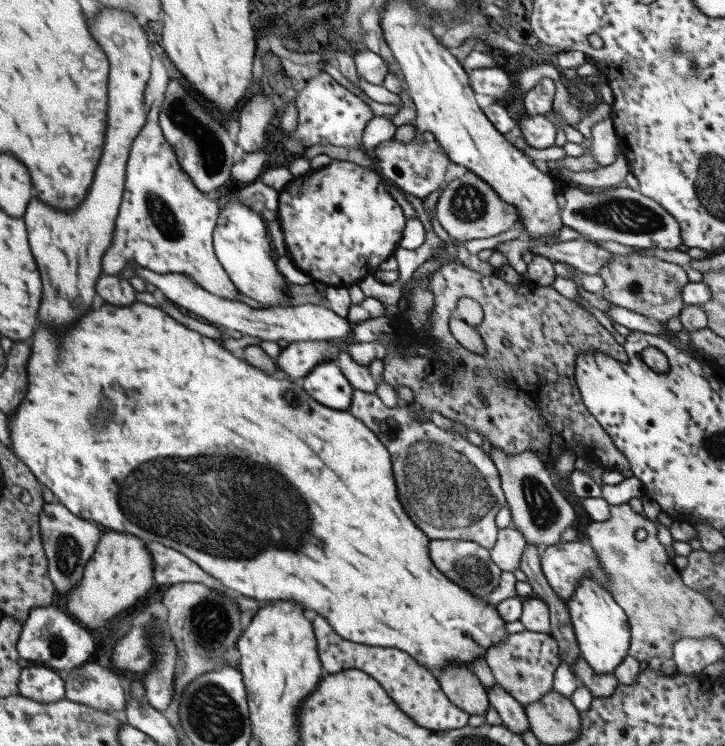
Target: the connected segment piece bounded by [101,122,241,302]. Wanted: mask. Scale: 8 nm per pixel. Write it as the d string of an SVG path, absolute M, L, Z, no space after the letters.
M145 122L141 132L137 134L135 142L131 144L129 150L129 160L125 168L125 188L123 188L123 198L121 198L121 208L115 218L115 232L111 246L105 250L101 258L101 276L115 276L119 274L127 260L133 260L137 266L151 270L155 274L185 274L189 276L195 286L201 290L223 298L231 302L239 302L239 292L233 286L231 278L219 264L215 252L213 252L213 230L215 230L215 220L219 214L219 198L207 198L199 194L191 180L179 170L163 134L159 122Z

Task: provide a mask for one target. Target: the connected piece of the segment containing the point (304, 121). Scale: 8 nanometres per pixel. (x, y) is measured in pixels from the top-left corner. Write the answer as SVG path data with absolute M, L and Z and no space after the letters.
M327 72L307 80L307 84L295 94L295 108L297 108L297 130L291 132L291 138L301 138L305 148L311 146L337 146L345 150L359 150L361 148L361 134L365 124L373 118L373 110L353 96L347 88L339 86Z

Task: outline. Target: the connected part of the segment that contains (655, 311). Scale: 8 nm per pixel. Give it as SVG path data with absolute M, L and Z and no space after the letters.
M629 252L629 254L611 254L611 258L603 264L599 270L599 276L603 278L601 296L603 300L609 300L611 306L619 306L631 312L637 312L647 318L655 318L657 322L665 324L671 316L681 314L681 292L689 284L687 274L681 270L681 266L663 262L655 256L649 256L647 252Z

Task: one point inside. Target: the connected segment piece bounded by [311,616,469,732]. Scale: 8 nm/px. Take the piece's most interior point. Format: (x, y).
(416, 692)

